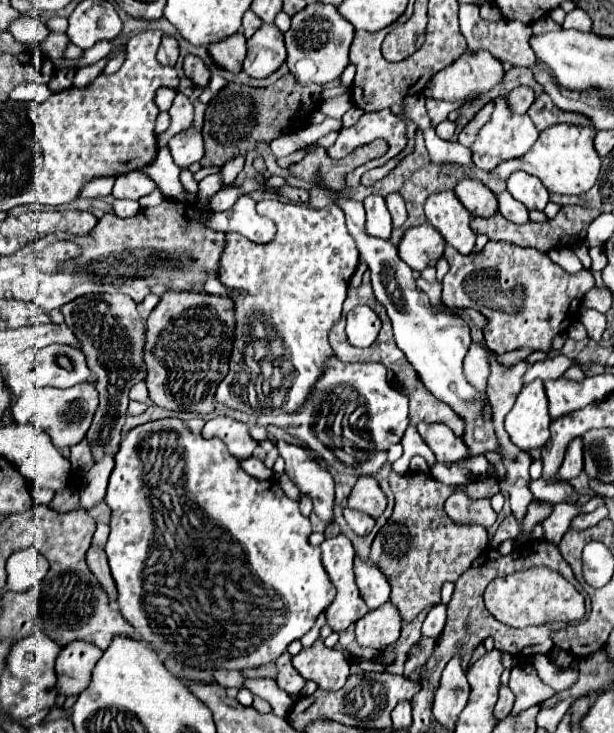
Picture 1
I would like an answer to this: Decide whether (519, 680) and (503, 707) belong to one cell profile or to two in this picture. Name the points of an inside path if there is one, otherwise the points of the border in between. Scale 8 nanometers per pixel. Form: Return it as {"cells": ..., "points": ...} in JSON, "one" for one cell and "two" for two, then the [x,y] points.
{"cells":"two","points":[[508,685],[508,687],[510,687],[510,689],[514,692],[515,695],[515,703],[511,714]]}

